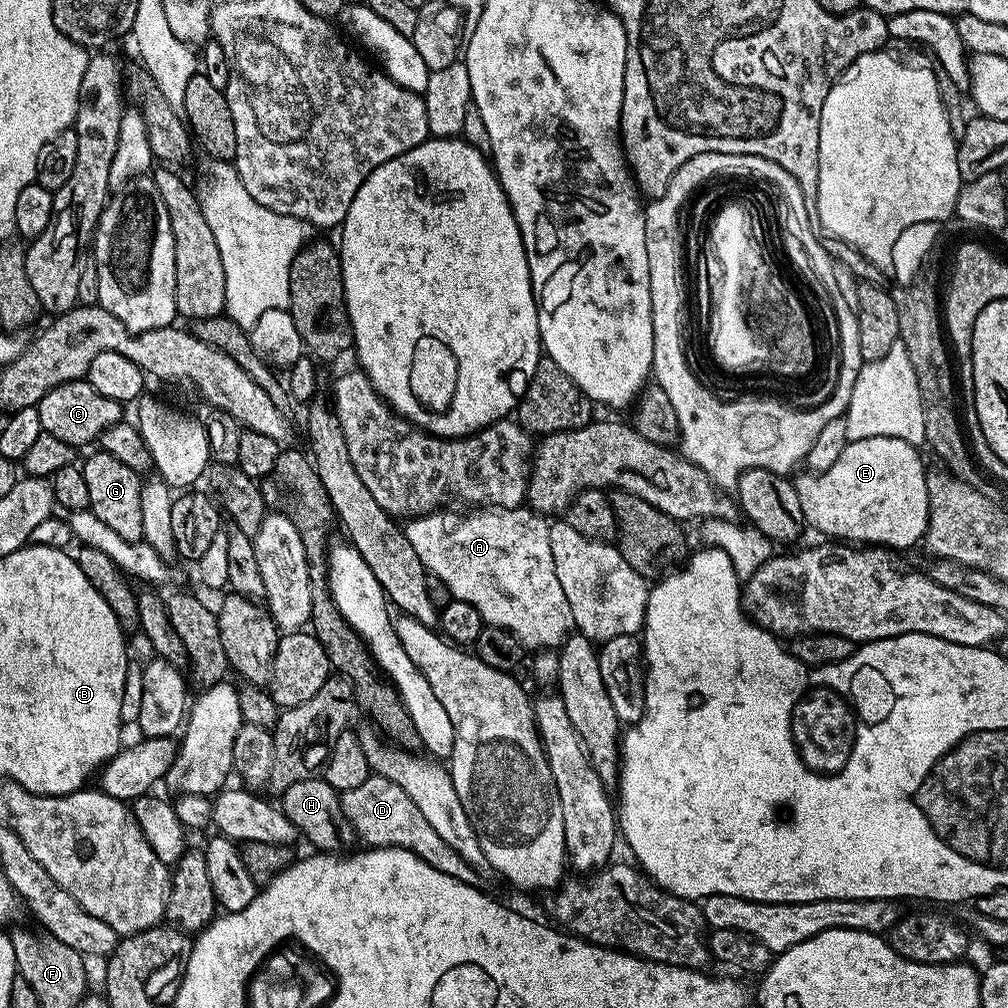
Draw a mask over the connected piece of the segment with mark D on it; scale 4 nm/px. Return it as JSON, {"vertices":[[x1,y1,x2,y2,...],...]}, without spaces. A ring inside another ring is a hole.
{"vertices":[[371,774,362,786,341,792,340,802,342,814,346,814,353,833,359,839,361,836,367,847,405,848,418,854,422,862,434,866,434,870,442,870,442,874,450,874,450,878,458,878,467,884,477,883,477,869,471,868,458,853,450,850,450,846,446,846,446,842,442,842,442,838,438,838,438,830,434,830,434,826,426,822,422,810,414,806,410,794,406,794,406,790,398,786,398,782,390,782,390,778]]}

